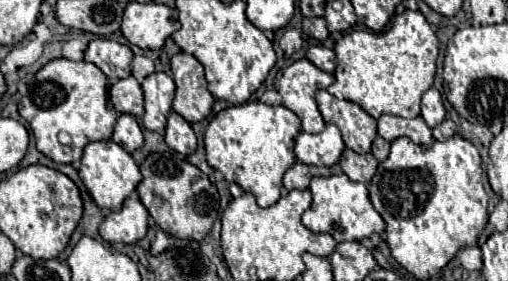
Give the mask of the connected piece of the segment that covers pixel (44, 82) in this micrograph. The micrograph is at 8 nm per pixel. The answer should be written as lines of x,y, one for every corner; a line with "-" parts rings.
56,58
36,72
30,92
22,96
18,102
18,112
30,124
36,138
36,148
44,156
62,164
78,164
82,158
82,150
88,142
108,140
112,136
112,128
118,118
118,112
108,102
108,78
104,76
104,72
96,64
84,60
72,62
68,58

